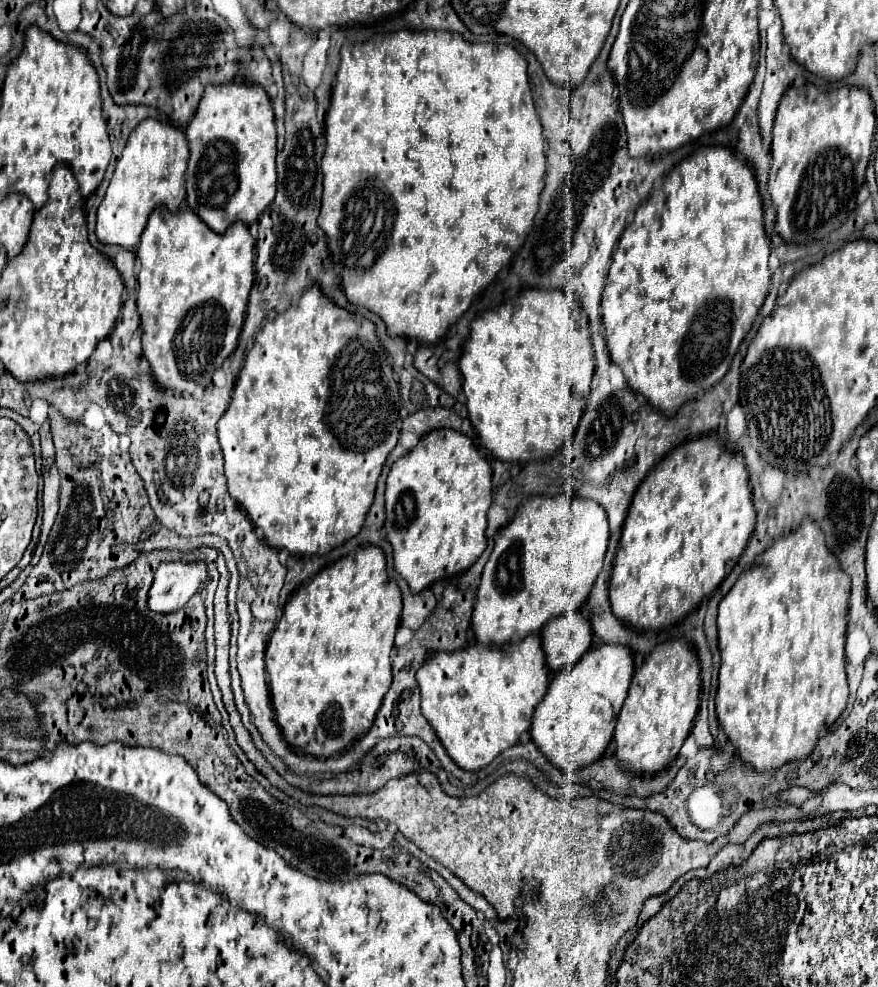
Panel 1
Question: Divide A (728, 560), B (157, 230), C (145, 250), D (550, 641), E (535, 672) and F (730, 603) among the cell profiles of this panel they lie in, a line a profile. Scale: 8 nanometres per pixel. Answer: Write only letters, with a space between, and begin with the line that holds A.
A
B C
D
E
F

